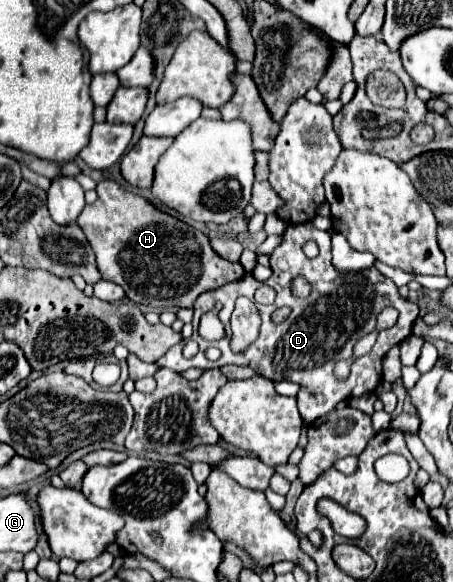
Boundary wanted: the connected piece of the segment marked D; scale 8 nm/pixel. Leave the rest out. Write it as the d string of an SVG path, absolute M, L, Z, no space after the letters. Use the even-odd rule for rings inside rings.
M303 222L303 224L289 224L287 230L283 232L283 240L281 244L275 248L275 252L271 254L271 266L273 266L273 276L269 278L269 286L277 292L275 304L273 306L257 306L259 314L261 314L261 332L257 336L257 340L243 352L233 352L231 350L231 328L229 328L229 318L231 312L235 308L235 300L239 296L247 296L253 300L255 288L251 290L251 284L255 286L255 278L253 276L243 276L237 282L231 282L229 286L215 290L215 292L205 292L195 300L195 318L193 318L193 330L197 330L199 326L199 318L209 312L215 302L221 302L223 308L219 312L221 322L225 322L225 330L227 336L219 342L213 342L213 346L217 346L223 352L223 358L219 362L211 362L205 356L205 350L211 346L209 342L205 342L203 338L199 338L199 354L191 360L185 360L181 350L183 344L179 342L177 346L169 348L165 356L159 358L157 366L165 366L171 368L175 372L183 372L187 368L201 368L201 370L209 370L209 368L221 368L225 364L239 364L239 366L249 366L253 370L257 370L257 374L269 378L269 380L289 380L299 384L300 391L296 396L297 407L306 424L311 424L317 418L325 416L329 410L335 408L337 402L347 400L347 398L355 398L355 396L363 396L367 392L375 392L375 388L381 384L381 362L385 358L385 354L401 344L413 328L413 320L419 316L419 306L401 298L397 292L397 286L393 284L393 280L389 280L387 276L383 276L375 266L361 270L361 272L339 272L333 264L331 264L331 234L317 230L311 222ZM307 240L315 240L321 248L321 256L317 260L309 260L301 246ZM297 276L303 278L313 278L311 284L311 292L307 298L295 298L291 292L291 284ZM287 306L291 308L291 314L285 322L281 324L273 324L271 314L279 308ZM393 306L399 310L399 320L395 322L395 326L381 330L375 342L375 348L365 354L365 356L355 356L353 354L353 346L355 342L373 332L377 326L377 316L383 308ZM339 360L351 360L351 374L347 380L339 382L333 376L333 366Z

